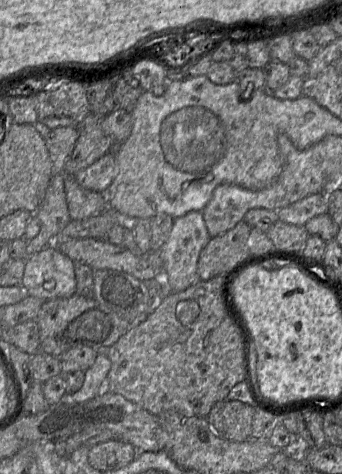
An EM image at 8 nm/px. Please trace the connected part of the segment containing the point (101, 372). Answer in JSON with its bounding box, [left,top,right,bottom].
[60,351,111,404]

